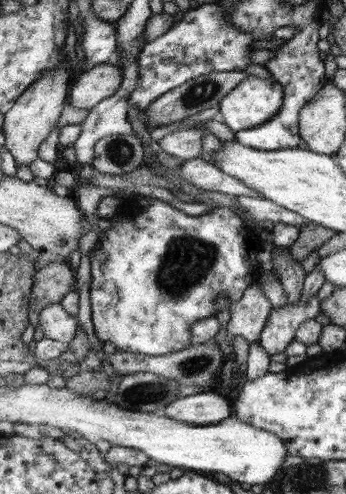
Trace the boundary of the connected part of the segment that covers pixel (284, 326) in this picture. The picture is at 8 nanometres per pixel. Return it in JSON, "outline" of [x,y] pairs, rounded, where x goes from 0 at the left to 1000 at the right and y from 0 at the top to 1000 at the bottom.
{"outline":[[[910,611],[902,617],[887,613],[827,615],[818,619],[783,621],[775,646],[766,650],[763,666],[743,688],[751,700],[763,702],[763,711],[780,721],[821,715],[821,706],[850,690],[858,676],[858,666],[870,654],[887,646],[902,646],[916,640],[919,621]]]}

